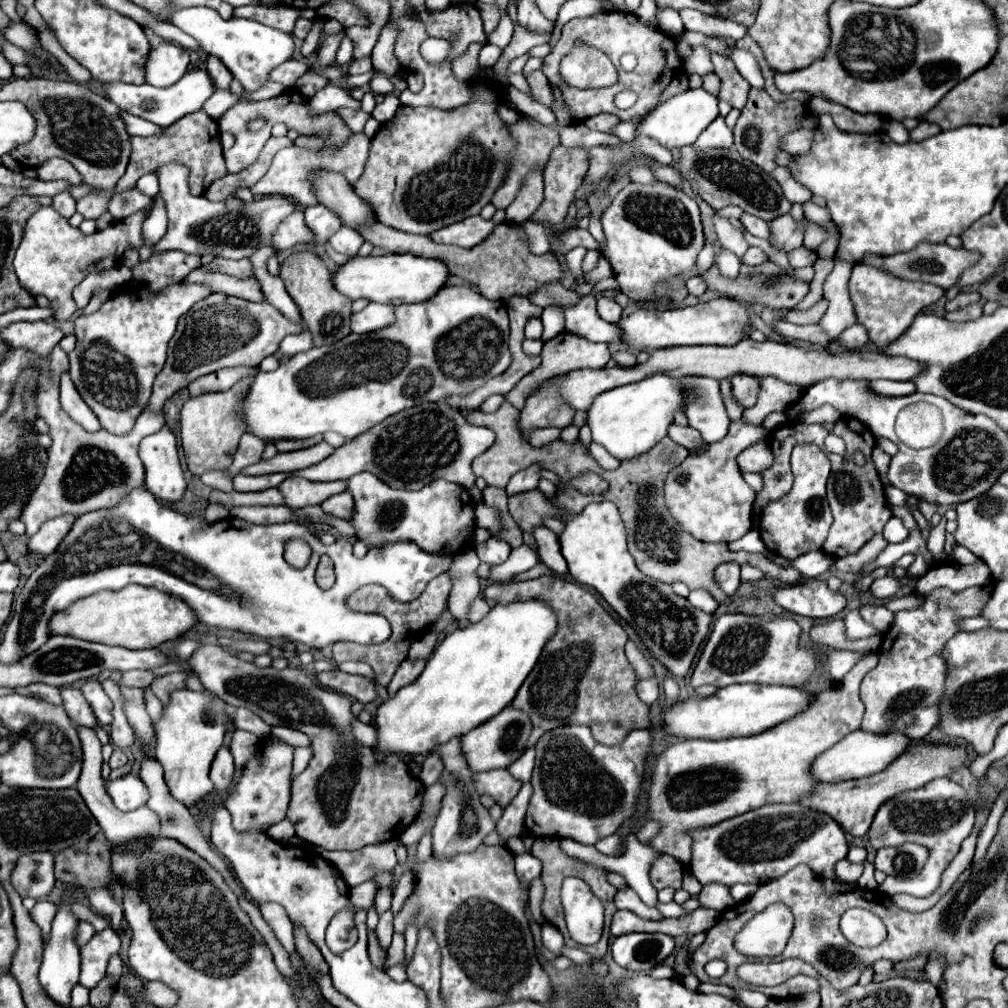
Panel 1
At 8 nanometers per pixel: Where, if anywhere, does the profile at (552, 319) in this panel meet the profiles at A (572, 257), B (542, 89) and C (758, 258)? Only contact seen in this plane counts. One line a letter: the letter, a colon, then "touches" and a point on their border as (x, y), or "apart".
A: apart
B: apart
C: apart

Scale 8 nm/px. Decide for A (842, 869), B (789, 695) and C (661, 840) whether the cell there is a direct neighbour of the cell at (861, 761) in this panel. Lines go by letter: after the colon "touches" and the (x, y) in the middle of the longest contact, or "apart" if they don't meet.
A: apart
B: apart
C: touches (825, 751)

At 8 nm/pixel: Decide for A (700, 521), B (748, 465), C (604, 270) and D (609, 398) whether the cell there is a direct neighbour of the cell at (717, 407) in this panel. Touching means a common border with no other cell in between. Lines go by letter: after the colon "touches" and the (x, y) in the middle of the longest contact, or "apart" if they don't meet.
A: touches (723, 437)
B: apart
C: apart
D: touches (685, 393)

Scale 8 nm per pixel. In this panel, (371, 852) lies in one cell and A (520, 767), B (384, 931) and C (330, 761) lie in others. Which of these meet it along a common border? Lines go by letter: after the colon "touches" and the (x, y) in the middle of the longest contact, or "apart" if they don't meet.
A: apart
B: apart
C: touches (357, 849)

